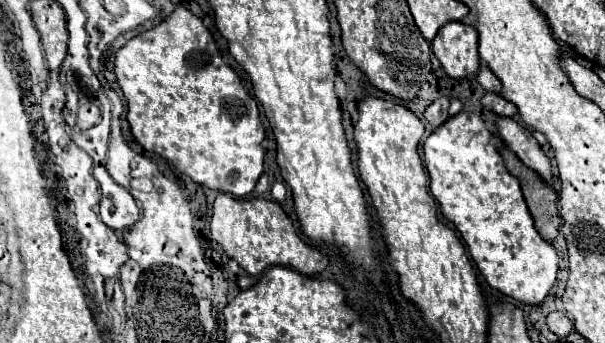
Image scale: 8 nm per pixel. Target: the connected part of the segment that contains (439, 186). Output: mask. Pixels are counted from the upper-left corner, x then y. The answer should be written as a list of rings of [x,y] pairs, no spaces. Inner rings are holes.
[[[457,113],[449,117],[441,127],[437,127],[423,145],[423,157],[429,171],[429,189],[437,199],[439,209],[447,221],[455,225],[463,243],[467,245],[469,255],[479,267],[481,275],[489,283],[489,287],[499,293],[517,299],[525,305],[541,305],[547,297],[549,289],[555,283],[557,275],[557,251],[553,245],[543,241],[533,227],[529,209],[523,201],[519,181],[505,169],[503,157],[491,143],[491,133],[487,131],[483,119],[475,113]]]

